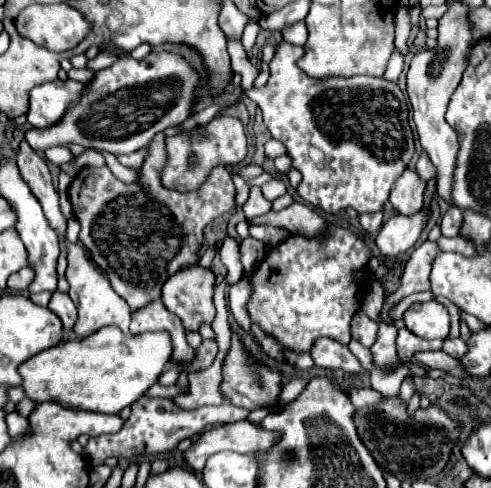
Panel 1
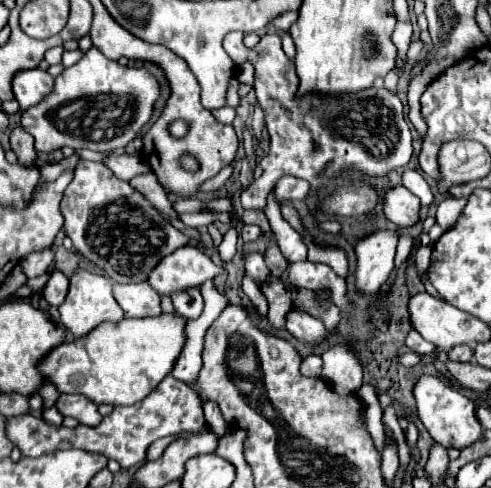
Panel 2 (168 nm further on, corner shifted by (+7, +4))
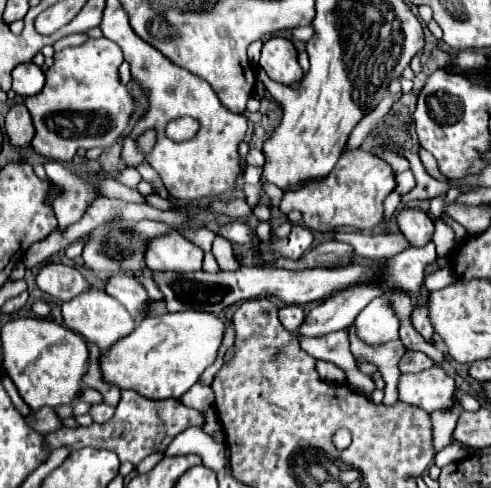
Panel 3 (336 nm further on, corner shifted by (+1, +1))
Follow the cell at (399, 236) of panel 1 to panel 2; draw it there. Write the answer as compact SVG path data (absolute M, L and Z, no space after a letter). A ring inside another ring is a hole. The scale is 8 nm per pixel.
M381 230L363 238L355 246L355 288L361 296L373 296L391 274L397 240L399 232Z

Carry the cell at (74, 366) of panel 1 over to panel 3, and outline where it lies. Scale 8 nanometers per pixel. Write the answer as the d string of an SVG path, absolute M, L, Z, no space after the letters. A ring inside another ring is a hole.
M211 313L147 315L129 335L121 337L99 357L103 381L131 389L147 399L179 399L215 361L223 339L223 323Z

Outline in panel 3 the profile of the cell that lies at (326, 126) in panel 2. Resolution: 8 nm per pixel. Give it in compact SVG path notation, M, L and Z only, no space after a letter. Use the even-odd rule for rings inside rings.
M271 37L263 45L259 65L265 69L269 79L281 85L291 85L301 79L301 65L297 63L297 51L293 43L283 37Z

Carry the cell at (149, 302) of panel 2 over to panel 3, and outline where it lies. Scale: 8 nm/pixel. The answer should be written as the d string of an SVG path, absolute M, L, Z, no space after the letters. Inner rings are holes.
M127 273L113 275L107 281L105 289L111 297L115 297L121 305L127 307L127 311L131 313L133 319L139 319L139 317L147 315L149 295L147 295L145 287L135 277L127 277Z

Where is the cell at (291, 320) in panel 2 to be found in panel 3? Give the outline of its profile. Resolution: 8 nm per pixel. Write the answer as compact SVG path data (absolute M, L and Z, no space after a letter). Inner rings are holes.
M287 305L283 309L279 309L279 321L283 323L283 327L287 331L295 331L299 329L303 321L305 320L306 314L301 305Z

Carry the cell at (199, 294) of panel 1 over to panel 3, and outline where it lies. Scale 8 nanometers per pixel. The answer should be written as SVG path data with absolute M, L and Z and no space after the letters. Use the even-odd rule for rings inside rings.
M173 231L169 235L149 241L151 241L151 249L147 249L147 267L151 271L189 273L201 269L203 263L201 247L185 239L181 233Z

